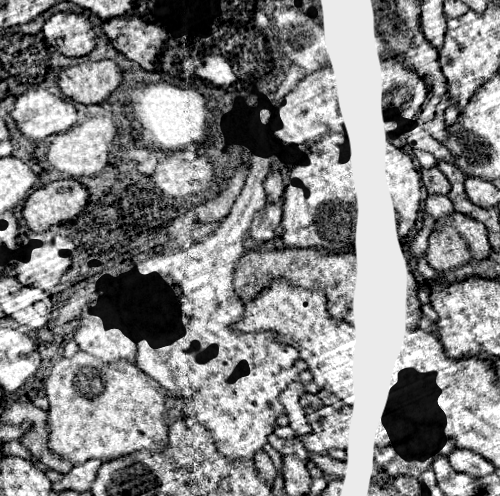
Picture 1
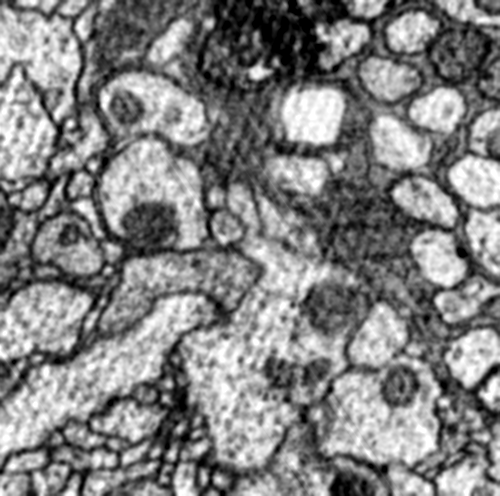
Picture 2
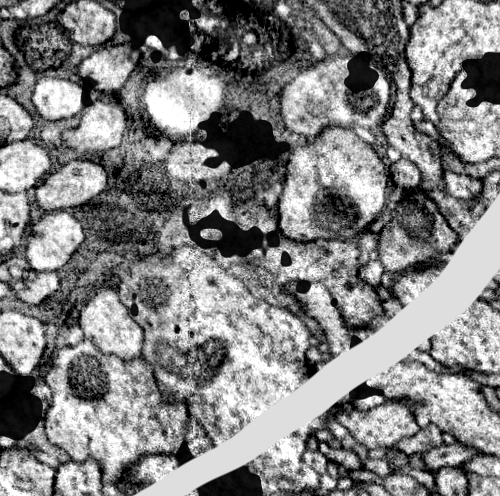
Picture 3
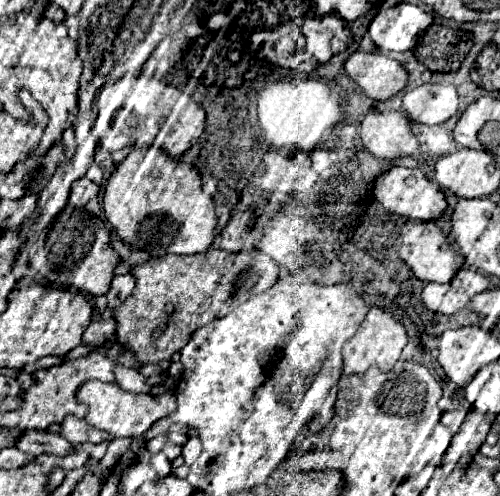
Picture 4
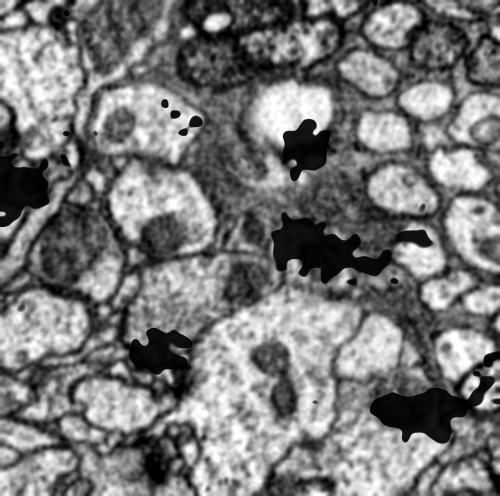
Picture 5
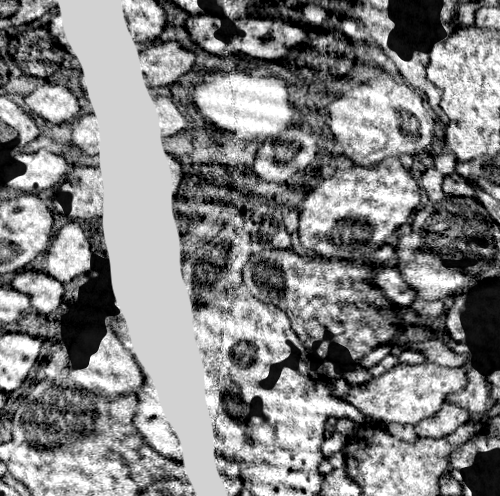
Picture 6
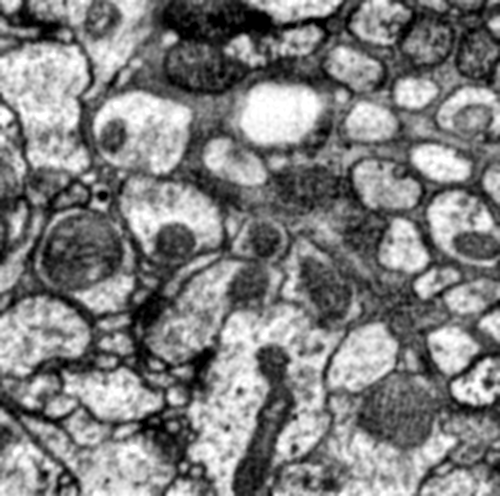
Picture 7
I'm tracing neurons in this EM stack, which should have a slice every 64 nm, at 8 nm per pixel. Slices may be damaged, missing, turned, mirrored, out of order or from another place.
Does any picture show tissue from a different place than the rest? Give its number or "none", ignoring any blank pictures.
none

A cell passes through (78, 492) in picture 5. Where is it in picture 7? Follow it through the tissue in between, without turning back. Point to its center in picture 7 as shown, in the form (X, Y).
(69, 494)

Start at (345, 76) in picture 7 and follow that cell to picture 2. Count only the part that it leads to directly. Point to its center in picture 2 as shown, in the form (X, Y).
(390, 81)

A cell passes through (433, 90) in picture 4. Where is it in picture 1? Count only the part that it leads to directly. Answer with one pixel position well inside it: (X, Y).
(37, 115)

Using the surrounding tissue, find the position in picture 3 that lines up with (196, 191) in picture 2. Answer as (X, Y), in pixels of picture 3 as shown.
(294, 180)

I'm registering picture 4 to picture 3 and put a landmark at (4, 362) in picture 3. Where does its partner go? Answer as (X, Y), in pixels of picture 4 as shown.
(484, 376)

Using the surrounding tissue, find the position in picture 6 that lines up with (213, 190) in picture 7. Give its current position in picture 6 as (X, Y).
(310, 183)

